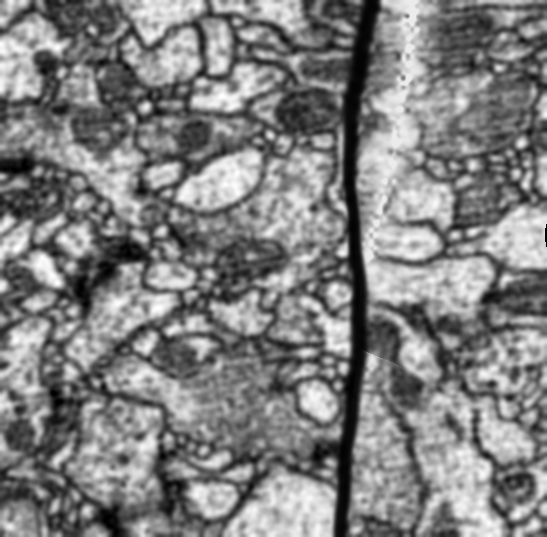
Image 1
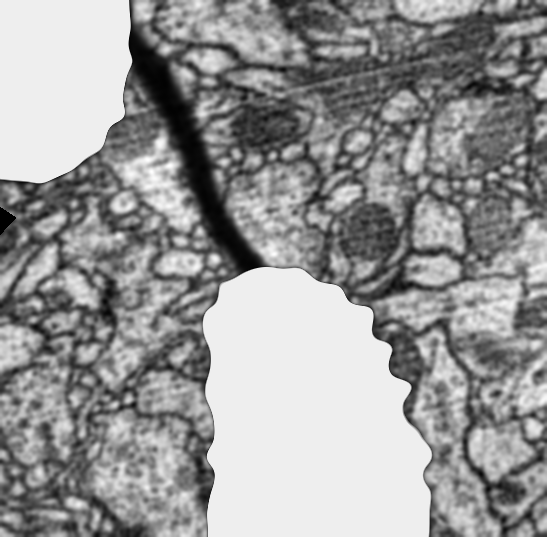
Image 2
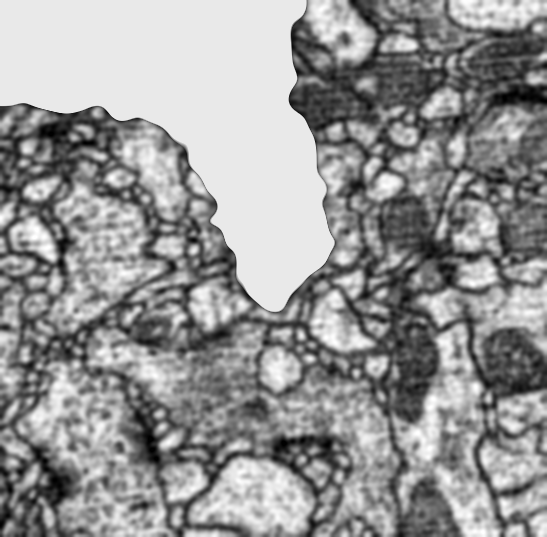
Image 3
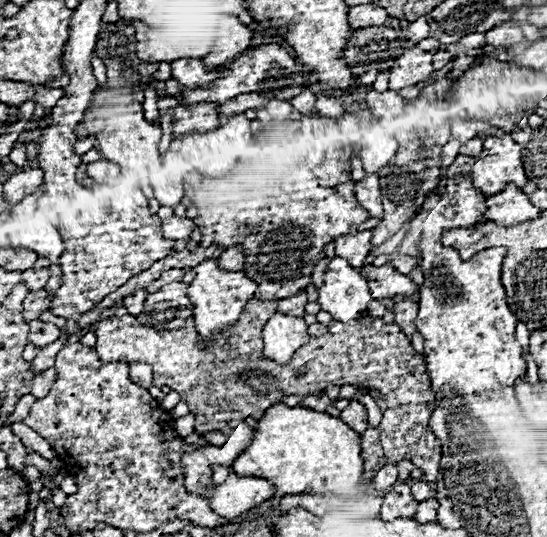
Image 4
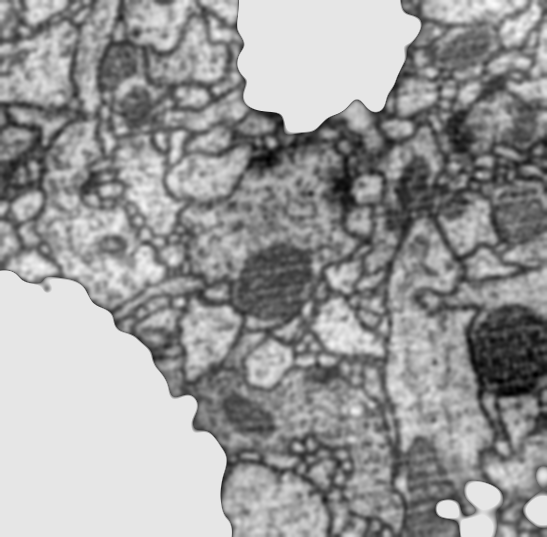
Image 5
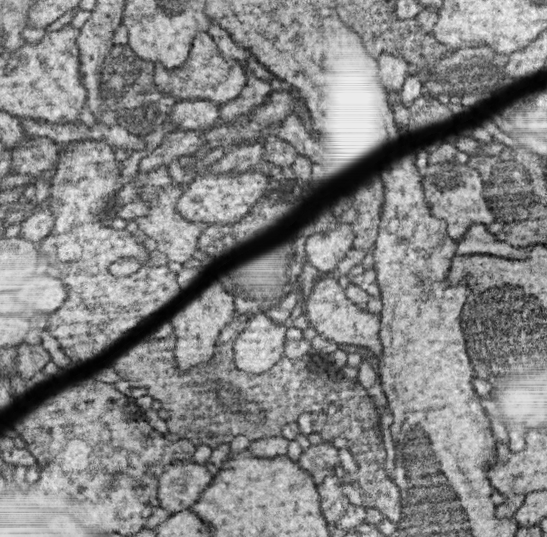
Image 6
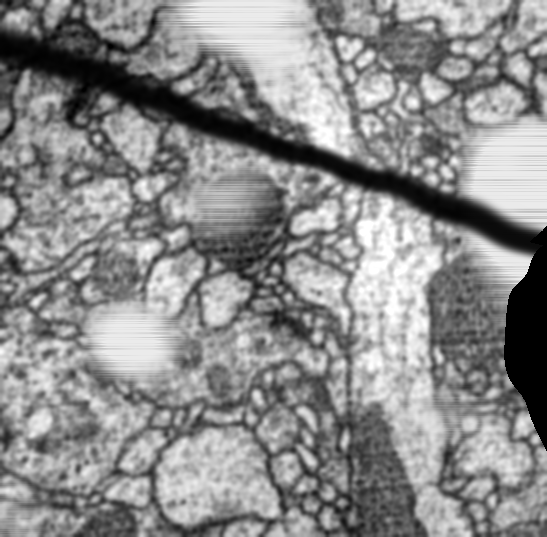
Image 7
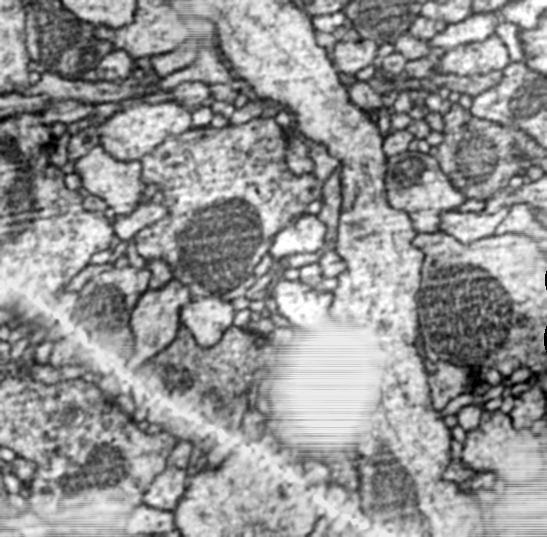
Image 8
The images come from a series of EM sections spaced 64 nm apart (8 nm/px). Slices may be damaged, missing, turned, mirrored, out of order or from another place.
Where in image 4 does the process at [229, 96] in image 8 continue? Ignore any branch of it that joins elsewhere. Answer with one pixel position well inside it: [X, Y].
[240, 104]

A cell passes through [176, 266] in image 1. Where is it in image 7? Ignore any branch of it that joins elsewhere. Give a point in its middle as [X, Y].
[150, 188]

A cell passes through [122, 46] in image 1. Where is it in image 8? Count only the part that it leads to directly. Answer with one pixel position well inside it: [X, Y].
[157, 28]

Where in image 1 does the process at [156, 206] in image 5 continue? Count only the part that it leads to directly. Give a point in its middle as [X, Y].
[75, 132]

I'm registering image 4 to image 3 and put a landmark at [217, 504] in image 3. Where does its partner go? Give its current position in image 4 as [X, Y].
[259, 455]

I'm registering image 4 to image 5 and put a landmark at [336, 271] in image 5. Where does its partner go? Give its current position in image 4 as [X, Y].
[347, 240]

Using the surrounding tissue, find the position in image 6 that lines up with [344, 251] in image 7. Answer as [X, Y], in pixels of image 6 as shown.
[369, 286]

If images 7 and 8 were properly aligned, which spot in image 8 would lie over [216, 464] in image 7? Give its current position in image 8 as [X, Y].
[238, 490]

